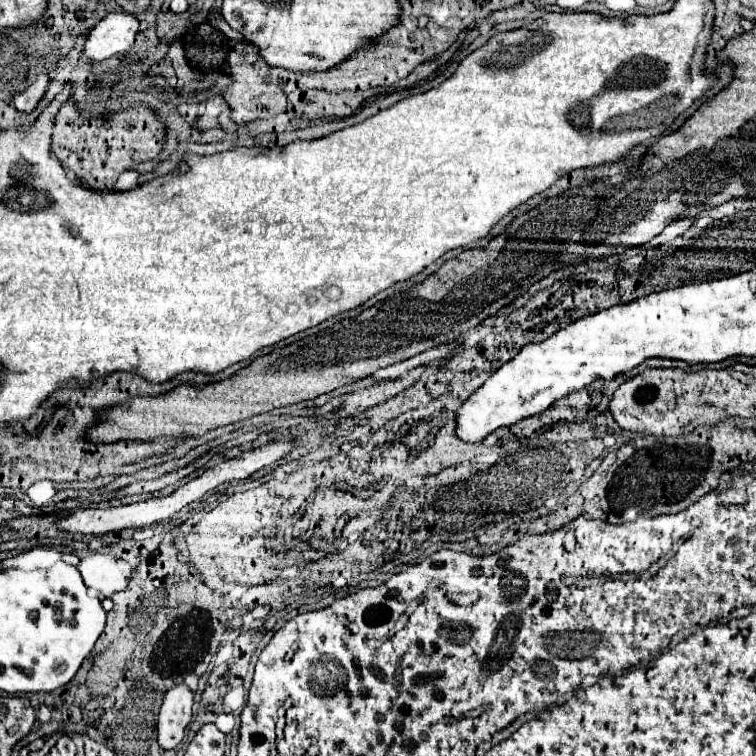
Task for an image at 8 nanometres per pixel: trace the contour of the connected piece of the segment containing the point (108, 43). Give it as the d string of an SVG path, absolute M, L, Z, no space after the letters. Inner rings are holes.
M106 14L88 34L80 60L86 60L86 64L94 64L112 58L114 54L126 52L134 44L136 32L138 18L134 14Z

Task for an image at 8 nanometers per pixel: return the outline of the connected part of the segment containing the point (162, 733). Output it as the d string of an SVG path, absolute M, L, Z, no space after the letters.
M178 684L164 696L158 714L158 744L164 750L172 750L184 738L184 728L192 718L192 692Z

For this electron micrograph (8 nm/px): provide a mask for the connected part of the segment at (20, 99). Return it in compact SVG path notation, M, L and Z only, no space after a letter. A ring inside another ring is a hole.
M36 78L34 84L28 86L24 92L14 92L12 94L12 104L20 112L32 112L34 106L38 104L38 100L42 98L46 86L48 86L48 78Z

